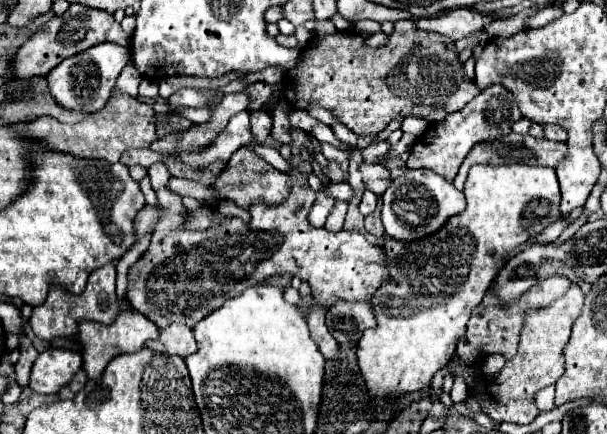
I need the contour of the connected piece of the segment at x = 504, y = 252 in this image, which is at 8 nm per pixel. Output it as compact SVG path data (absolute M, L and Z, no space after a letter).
M506 164L506 166L472 166L464 184L466 210L448 218L448 222L434 234L418 242L398 242L384 236L384 258L388 280L374 292L372 310L378 326L364 330L358 340L358 366L366 386L374 396L398 396L430 386L434 374L444 368L456 354L456 344L466 332L466 322L474 306L478 306L494 282L496 274L508 260L508 254L530 238L540 234L546 226L560 220L560 186L554 168Z

